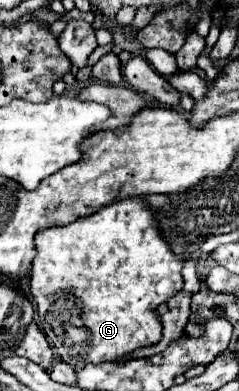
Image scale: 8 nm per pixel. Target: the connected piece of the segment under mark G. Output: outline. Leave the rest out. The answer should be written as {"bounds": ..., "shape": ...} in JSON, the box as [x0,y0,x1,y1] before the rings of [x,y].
{"bounds":[30,196,184,368],"shape":[[[134,196],[134,198],[126,198],[126,200],[116,200],[108,206],[104,206],[102,210],[90,214],[90,216],[82,216],[78,220],[74,220],[72,224],[66,226],[50,226],[50,228],[42,228],[36,234],[36,258],[32,262],[32,270],[30,270],[30,292],[36,300],[36,312],[38,312],[38,326],[40,330],[48,336],[48,340],[54,344],[54,348],[58,350],[60,358],[64,362],[68,362],[74,368],[82,368],[82,364],[94,362],[118,362],[118,358],[122,354],[134,352],[136,348],[142,346],[150,346],[156,344],[162,338],[162,322],[160,322],[160,314],[158,314],[158,306],[162,302],[168,302],[184,284],[182,280],[182,256],[176,256],[170,250],[170,244],[164,240],[162,232],[158,230],[158,220],[154,218],[154,212],[150,210],[150,204],[142,198],[142,196]]]}

